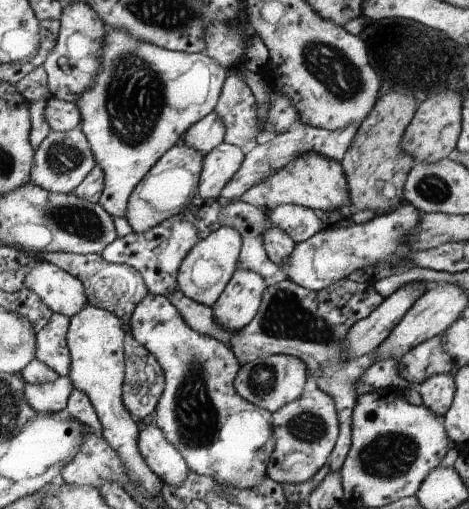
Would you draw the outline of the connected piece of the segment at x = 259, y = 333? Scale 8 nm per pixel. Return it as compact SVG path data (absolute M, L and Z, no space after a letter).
M287 277L286 280L268 287L258 317L247 328L236 333L236 337L229 343L242 366L247 361L278 354L299 357L306 363L318 388L333 398L337 405L340 437L328 462L331 473L342 472L351 452L352 416L358 403L356 386L362 376L380 359L380 351L375 349L348 362L341 360L341 341L347 340L351 329L359 321L370 317L384 301L368 281L355 282L346 278L322 291L313 291Z

